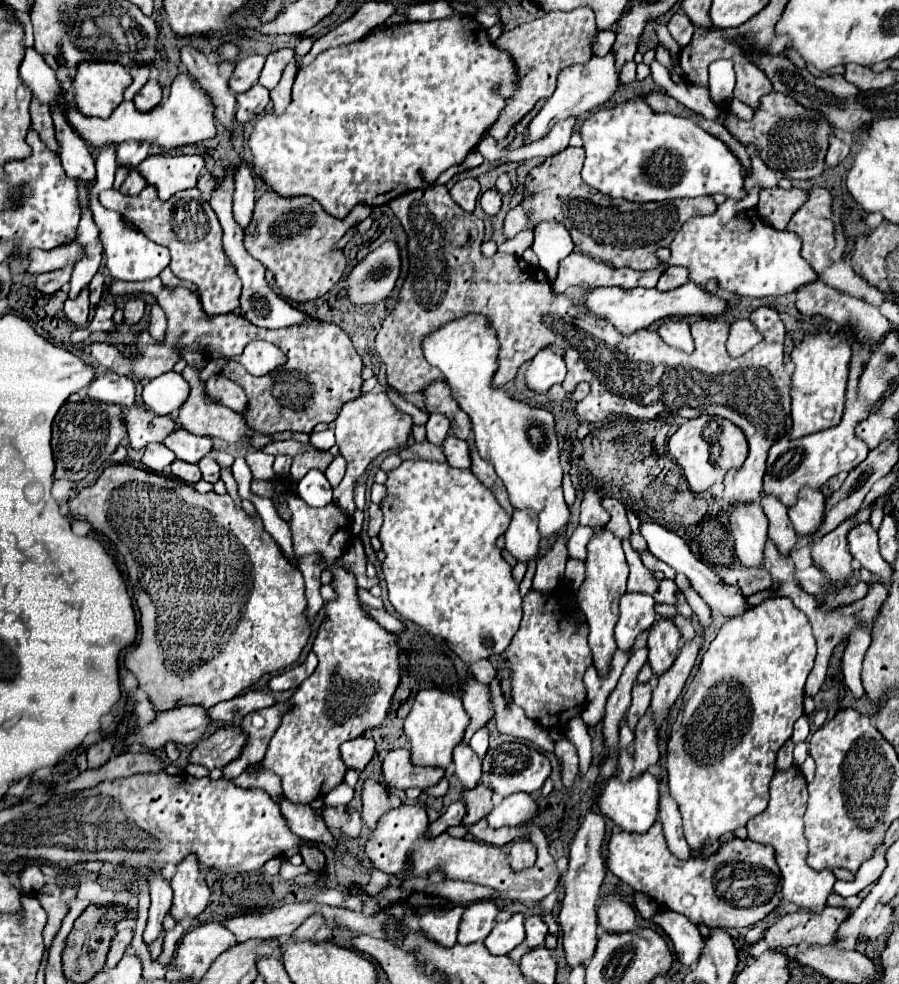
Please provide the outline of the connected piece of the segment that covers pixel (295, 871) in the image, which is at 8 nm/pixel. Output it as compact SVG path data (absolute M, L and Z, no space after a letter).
M288 859L282 863L282 867L280 867L280 877L282 879L294 879L296 875L300 875L300 873L308 873L308 869L304 867L304 865L300 865L300 867L294 867Z

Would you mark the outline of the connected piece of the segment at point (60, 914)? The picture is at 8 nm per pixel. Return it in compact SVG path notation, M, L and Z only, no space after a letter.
M46 883L38 893L38 901L40 905L44 907L44 911L48 913L48 923L44 927L44 944L46 951L49 951L52 947L52 941L56 937L56 933L60 931L60 925L62 925L62 919L66 917L68 909L62 905L60 901L60 887L54 885L54 883Z

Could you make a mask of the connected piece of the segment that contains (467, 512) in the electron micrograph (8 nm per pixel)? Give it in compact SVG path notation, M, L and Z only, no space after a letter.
M402 461L398 469L388 473L384 485L388 495L380 503L384 525L378 537L386 551L382 571L394 609L430 635L450 641L450 649L466 665L498 655L510 645L522 621L522 597L512 579L512 567L496 547L496 539L506 533L510 517L470 469L452 469L448 463Z

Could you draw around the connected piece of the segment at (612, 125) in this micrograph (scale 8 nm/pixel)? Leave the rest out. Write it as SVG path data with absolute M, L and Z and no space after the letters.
M626 101L614 107L600 109L582 121L580 133L586 149L582 179L608 197L622 197L634 203L668 201L668 199L700 197L716 193L732 199L746 197L746 187L744 187L746 173L742 169L742 163L722 141L702 131L690 119L674 117L672 113L652 111L644 101Z

